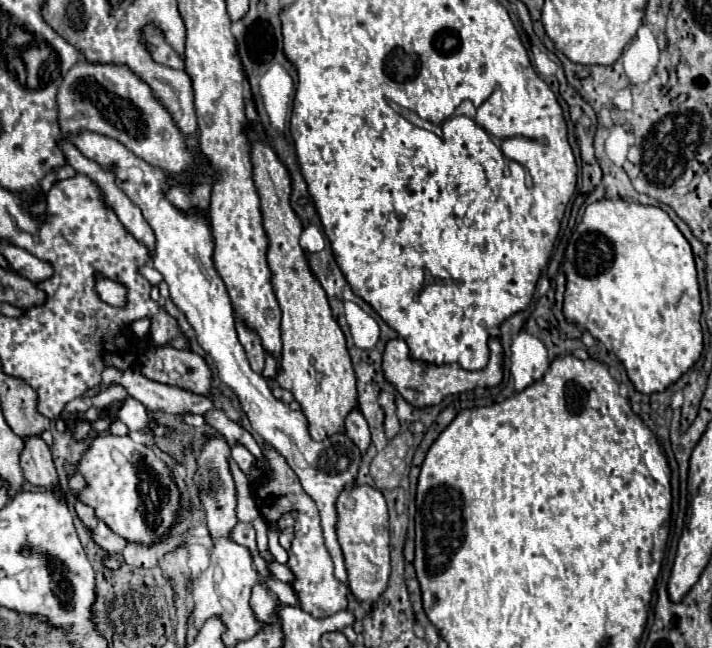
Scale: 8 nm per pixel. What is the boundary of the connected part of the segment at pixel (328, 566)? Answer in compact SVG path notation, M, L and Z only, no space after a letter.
M261 445L263 459L255 459L255 467L261 471L261 479L253 481L253 495L257 501L257 509L261 511L261 517L277 529L277 521L281 515L291 515L295 519L293 525L293 541L289 553L287 567L293 571L293 591L297 591L299 607L307 611L315 619L325 619L337 611L347 609L347 585L339 583L333 577L333 563L327 553L323 533L321 533L321 523L319 523L319 511L313 505L313 499L301 489L301 483L297 481L297 475L293 469L287 465L285 457L277 453L271 445Z

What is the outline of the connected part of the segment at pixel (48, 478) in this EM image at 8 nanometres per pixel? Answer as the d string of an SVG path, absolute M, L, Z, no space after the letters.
M31 435L31 437L23 437L23 443L25 443L23 451L21 451L23 477L31 485L57 489L59 479L57 479L57 471L53 465L51 451L45 445L45 441L39 435Z

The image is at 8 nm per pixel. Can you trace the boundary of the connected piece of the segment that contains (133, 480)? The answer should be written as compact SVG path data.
M101 433L83 453L79 473L87 481L87 489L79 493L79 499L91 505L97 517L123 539L151 545L175 523L179 491L171 479L169 467L147 445L135 443L129 437Z

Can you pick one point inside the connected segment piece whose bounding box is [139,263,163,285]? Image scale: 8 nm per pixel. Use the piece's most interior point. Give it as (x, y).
(148, 271)

